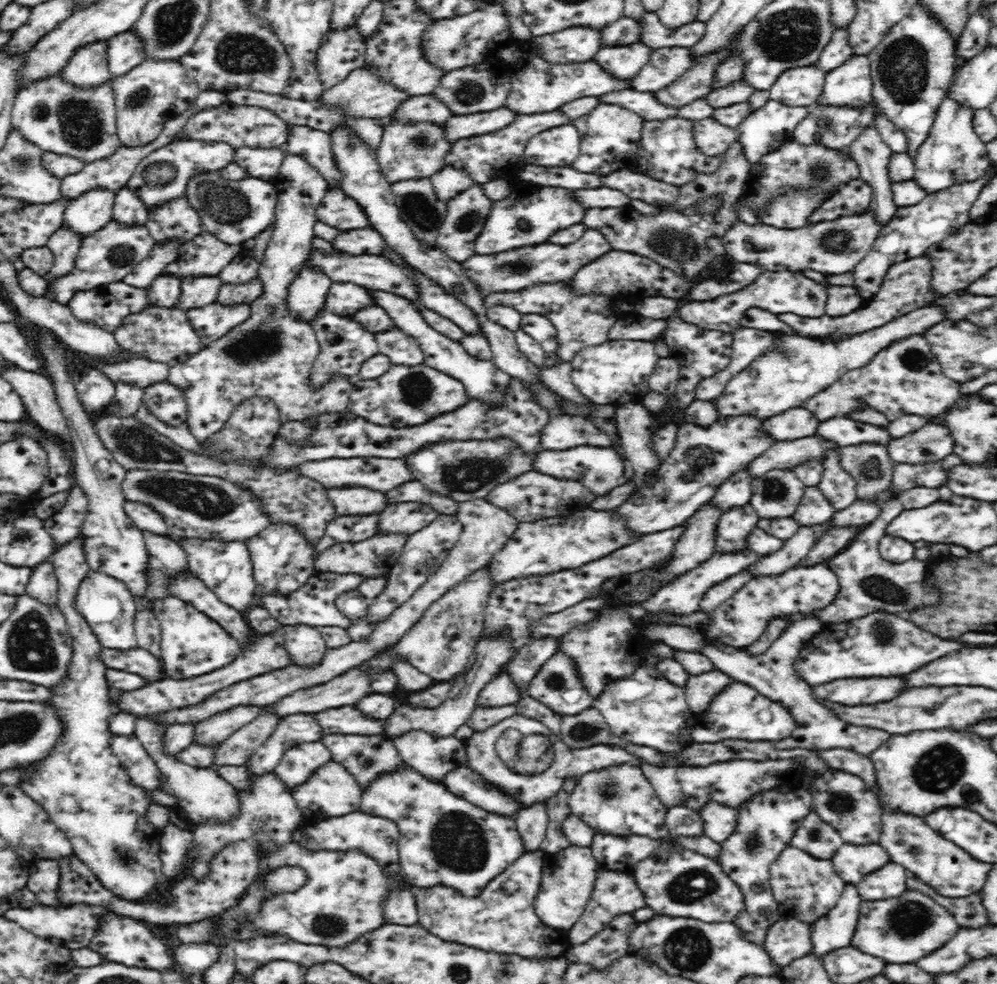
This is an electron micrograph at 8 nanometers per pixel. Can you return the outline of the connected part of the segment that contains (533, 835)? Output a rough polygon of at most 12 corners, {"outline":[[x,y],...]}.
{"outline":[[547,801],[523,806],[515,817],[528,852],[540,853]]}

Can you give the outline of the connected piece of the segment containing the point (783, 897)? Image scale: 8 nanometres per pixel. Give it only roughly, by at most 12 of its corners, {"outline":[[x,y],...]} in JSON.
{"outline":[[791,845],[769,883],[786,918],[809,925],[847,883],[833,862]]}

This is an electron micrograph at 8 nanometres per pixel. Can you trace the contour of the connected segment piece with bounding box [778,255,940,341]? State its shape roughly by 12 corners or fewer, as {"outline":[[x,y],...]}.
{"outline":[[931,260],[893,264],[880,290],[846,316],[778,319],[796,335],[847,339],[929,305]]}

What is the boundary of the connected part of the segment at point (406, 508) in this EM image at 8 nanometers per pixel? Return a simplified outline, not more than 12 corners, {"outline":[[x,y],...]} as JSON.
{"outline":[[419,502],[389,504],[377,532],[414,534],[436,520]]}

